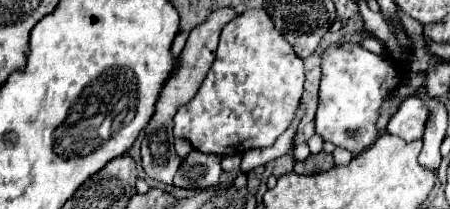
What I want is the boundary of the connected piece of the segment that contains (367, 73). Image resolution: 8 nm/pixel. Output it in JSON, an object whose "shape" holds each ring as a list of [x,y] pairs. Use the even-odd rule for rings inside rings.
{"shape":[[[331,43],[329,47],[325,47],[321,55],[321,85],[319,85],[319,105],[315,115],[315,131],[323,137],[323,141],[331,141],[337,147],[345,147],[353,155],[361,153],[377,139],[375,123],[379,117],[379,107],[385,99],[391,97],[397,85],[399,85],[399,77],[391,61],[387,61],[385,57],[373,55],[355,43]]]}

